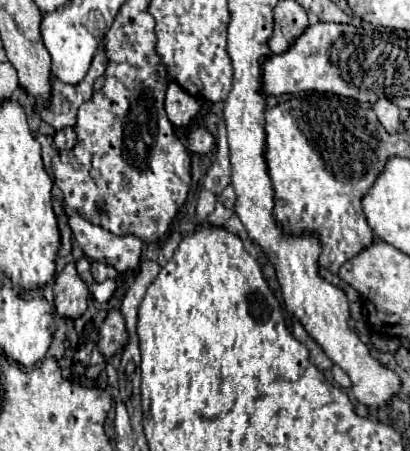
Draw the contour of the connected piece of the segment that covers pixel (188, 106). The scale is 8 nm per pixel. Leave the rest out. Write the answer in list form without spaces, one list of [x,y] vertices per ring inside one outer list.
[[[172,81],[168,85],[168,91],[166,91],[164,107],[166,107],[168,119],[176,127],[186,127],[198,115],[200,101],[196,97],[188,95],[184,89],[180,89],[180,85],[176,85],[176,81]]]

